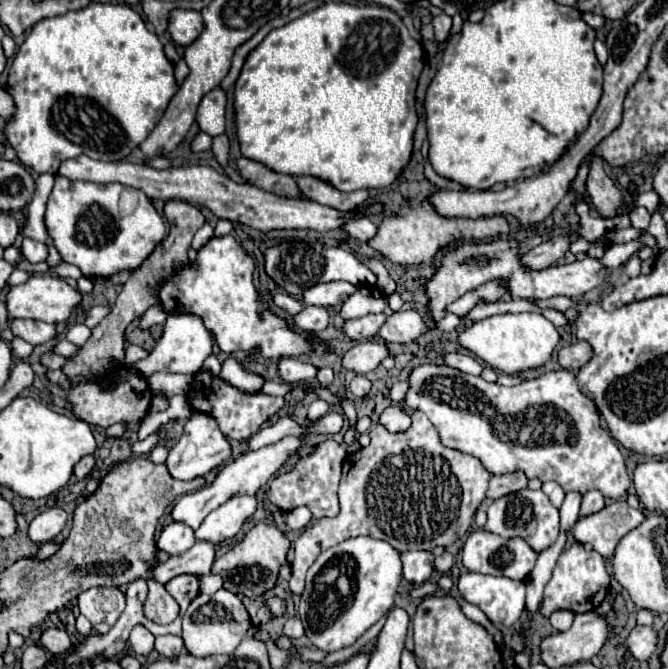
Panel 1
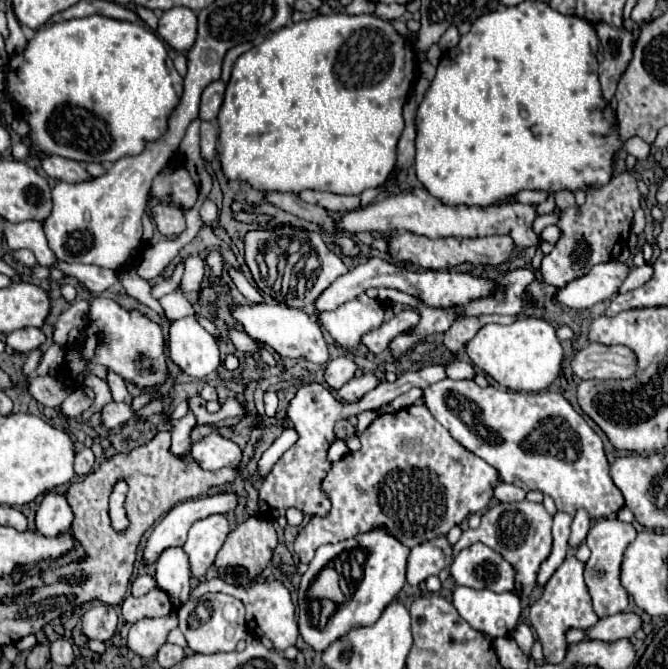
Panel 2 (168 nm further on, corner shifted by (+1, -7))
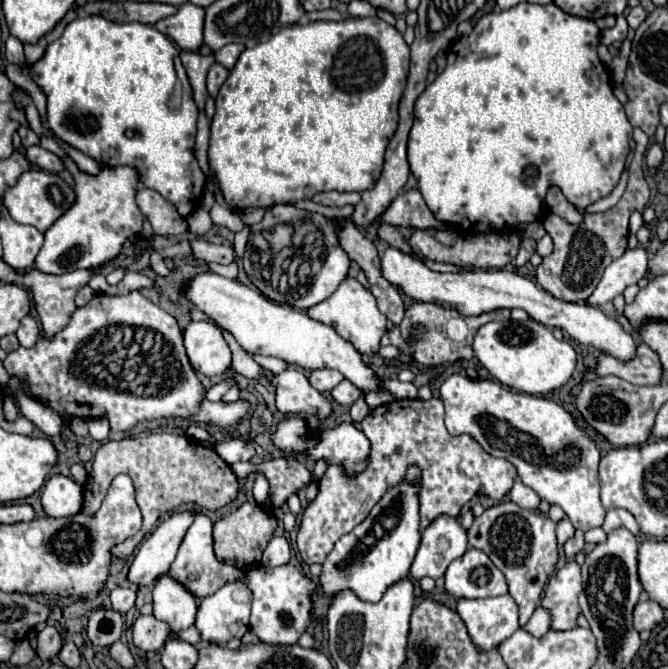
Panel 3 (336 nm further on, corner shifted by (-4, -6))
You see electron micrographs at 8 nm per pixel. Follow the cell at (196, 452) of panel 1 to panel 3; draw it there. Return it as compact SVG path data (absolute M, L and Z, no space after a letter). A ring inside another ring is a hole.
M232 438L232 440L224 440L220 444L216 444L214 448L218 452L218 456L228 462L228 464L236 464L236 462L248 462L254 456L254 446L250 442L244 442L242 438Z

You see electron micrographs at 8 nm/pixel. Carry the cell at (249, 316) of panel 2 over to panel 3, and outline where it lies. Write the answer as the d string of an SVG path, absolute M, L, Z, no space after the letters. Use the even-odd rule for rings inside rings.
M214 272L196 276L186 296L190 298L190 302L194 302L196 308L210 314L220 328L232 332L232 336L246 352L276 356L288 364L296 364L306 370L336 368L344 374L346 380L356 384L362 392L380 388L376 374L362 362L360 352L356 352L356 348L350 342L340 338L334 328L312 320L306 312L294 310L288 304L274 302L266 298L262 292L240 284L238 280L228 280Z

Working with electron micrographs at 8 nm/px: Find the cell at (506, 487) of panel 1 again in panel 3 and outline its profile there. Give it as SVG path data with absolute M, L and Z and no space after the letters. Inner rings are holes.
M516 478L514 486L510 490L510 500L516 502L518 506L522 506L522 508L532 508L532 510L538 508L538 504L540 504L540 496L532 488L524 486L518 478Z

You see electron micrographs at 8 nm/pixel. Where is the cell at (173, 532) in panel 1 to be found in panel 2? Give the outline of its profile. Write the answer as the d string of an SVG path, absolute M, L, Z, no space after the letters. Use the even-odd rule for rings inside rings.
M171 547L163 551L163 555L157 561L155 581L157 581L157 589L163 589L163 593L171 597L171 605L175 605L175 609L179 609L189 601L191 571L183 549Z

